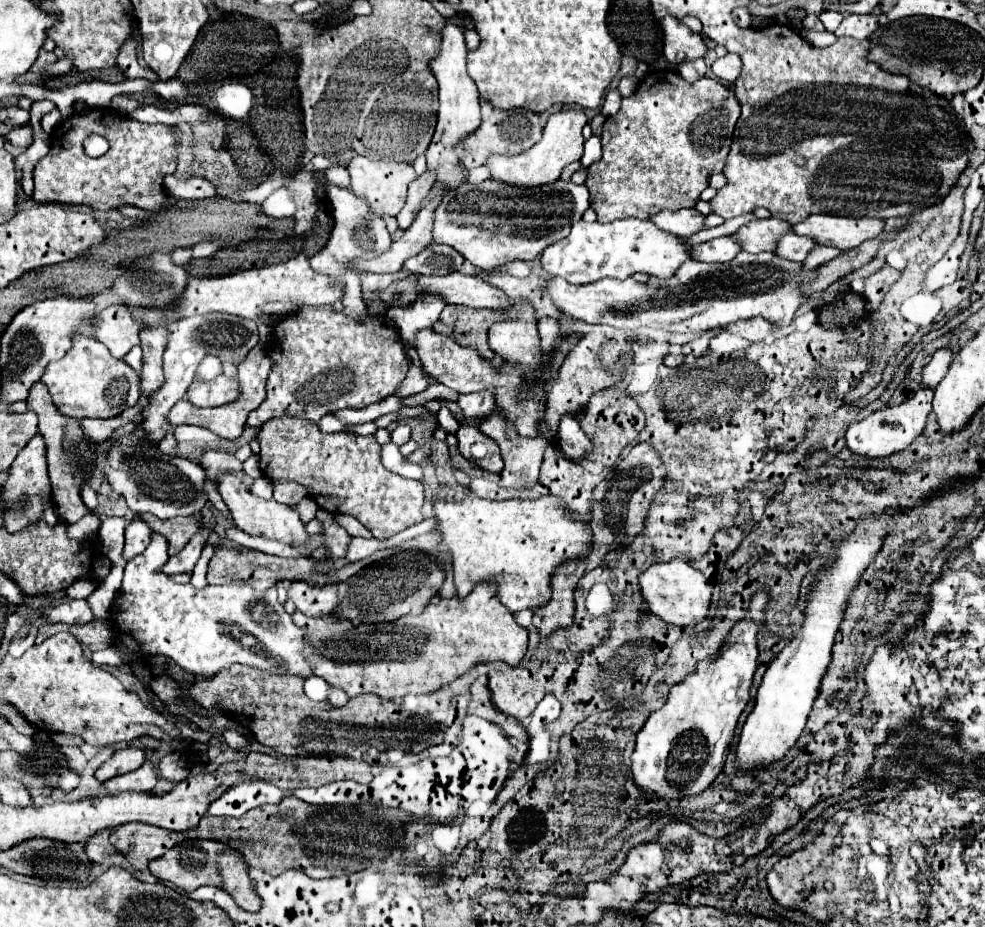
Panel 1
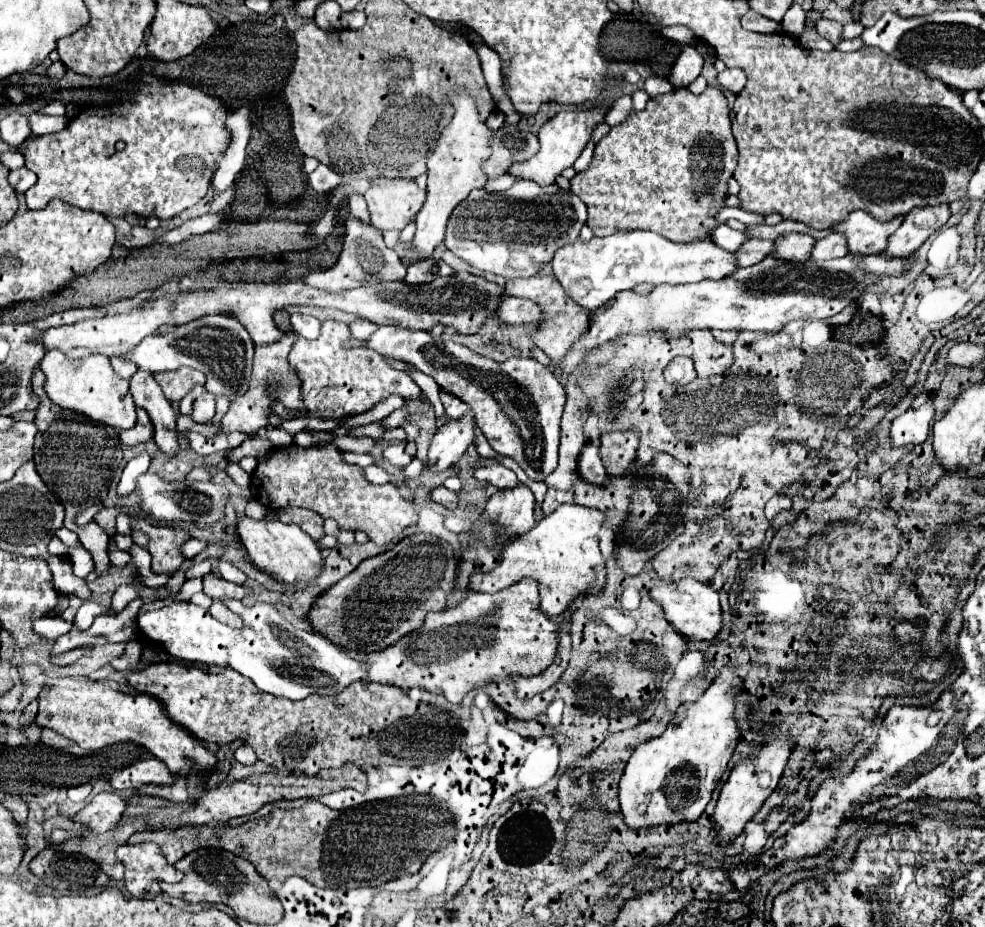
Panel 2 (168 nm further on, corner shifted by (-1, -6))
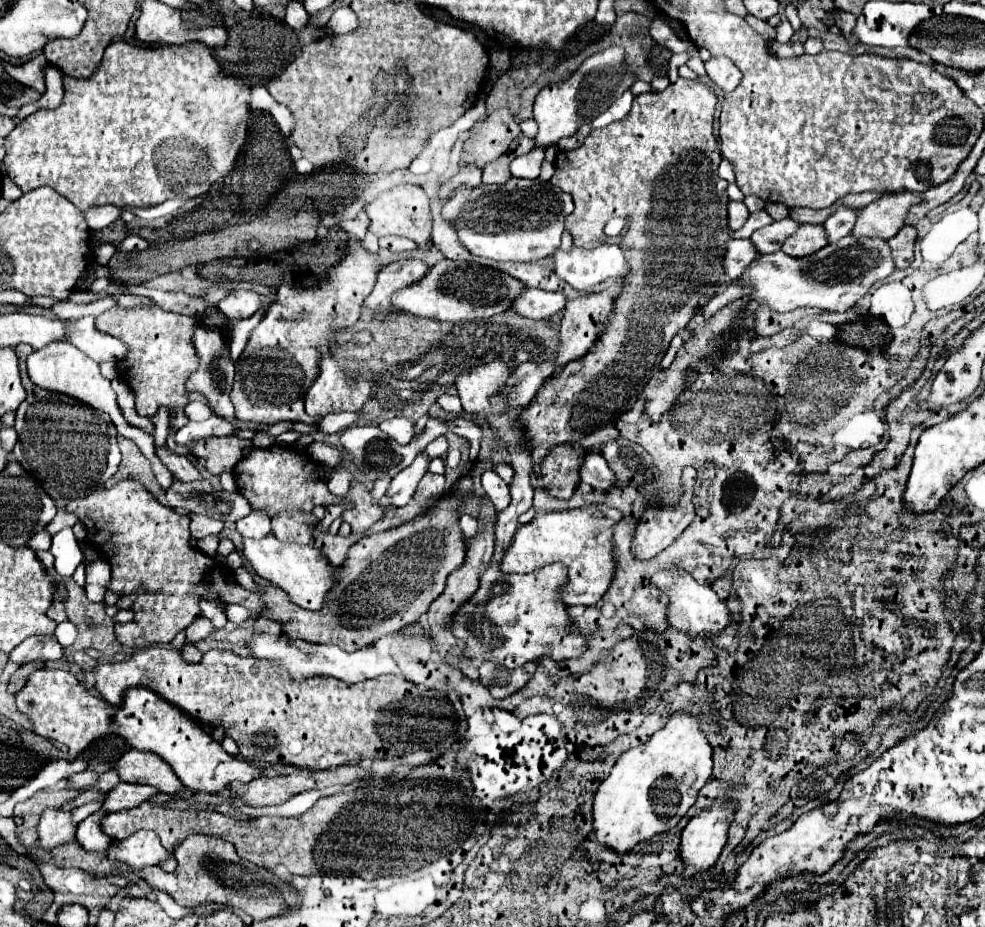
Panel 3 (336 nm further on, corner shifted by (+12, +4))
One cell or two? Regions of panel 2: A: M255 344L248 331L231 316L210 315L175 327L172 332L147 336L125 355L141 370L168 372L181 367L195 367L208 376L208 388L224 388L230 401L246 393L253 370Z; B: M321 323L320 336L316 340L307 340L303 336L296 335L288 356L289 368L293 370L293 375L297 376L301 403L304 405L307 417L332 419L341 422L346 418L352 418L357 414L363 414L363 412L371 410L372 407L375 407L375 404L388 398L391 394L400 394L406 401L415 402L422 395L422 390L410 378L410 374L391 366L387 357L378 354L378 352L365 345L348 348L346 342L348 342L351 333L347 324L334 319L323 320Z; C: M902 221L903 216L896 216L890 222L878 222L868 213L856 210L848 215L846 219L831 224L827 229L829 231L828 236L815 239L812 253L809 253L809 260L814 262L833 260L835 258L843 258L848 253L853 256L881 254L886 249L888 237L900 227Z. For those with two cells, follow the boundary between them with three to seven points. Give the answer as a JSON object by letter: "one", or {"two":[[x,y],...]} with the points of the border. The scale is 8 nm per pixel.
{"A":"one","B":"one","C":{"two":[[829,233],[840,233],[846,241],[846,249],[849,252]]}}

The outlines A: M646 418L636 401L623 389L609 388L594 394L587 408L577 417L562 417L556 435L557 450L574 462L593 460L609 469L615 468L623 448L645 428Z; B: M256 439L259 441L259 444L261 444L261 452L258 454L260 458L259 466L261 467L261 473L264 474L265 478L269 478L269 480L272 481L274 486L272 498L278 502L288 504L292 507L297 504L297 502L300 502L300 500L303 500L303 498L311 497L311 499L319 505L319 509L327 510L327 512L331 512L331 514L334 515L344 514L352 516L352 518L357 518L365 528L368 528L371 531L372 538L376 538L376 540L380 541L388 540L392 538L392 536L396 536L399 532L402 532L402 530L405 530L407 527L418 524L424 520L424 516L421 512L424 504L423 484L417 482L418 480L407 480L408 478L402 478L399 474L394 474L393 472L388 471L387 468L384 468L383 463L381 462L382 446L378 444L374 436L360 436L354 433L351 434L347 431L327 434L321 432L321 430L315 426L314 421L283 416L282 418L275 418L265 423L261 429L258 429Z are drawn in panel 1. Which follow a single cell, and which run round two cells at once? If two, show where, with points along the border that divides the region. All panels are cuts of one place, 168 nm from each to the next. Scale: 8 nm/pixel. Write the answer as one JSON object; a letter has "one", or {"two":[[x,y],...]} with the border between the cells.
{"A":{"two":[[577,417],[582,431],[593,446],[593,449],[586,458]]},"B":{"two":[[272,482],[290,481],[299,483],[308,496]]}}

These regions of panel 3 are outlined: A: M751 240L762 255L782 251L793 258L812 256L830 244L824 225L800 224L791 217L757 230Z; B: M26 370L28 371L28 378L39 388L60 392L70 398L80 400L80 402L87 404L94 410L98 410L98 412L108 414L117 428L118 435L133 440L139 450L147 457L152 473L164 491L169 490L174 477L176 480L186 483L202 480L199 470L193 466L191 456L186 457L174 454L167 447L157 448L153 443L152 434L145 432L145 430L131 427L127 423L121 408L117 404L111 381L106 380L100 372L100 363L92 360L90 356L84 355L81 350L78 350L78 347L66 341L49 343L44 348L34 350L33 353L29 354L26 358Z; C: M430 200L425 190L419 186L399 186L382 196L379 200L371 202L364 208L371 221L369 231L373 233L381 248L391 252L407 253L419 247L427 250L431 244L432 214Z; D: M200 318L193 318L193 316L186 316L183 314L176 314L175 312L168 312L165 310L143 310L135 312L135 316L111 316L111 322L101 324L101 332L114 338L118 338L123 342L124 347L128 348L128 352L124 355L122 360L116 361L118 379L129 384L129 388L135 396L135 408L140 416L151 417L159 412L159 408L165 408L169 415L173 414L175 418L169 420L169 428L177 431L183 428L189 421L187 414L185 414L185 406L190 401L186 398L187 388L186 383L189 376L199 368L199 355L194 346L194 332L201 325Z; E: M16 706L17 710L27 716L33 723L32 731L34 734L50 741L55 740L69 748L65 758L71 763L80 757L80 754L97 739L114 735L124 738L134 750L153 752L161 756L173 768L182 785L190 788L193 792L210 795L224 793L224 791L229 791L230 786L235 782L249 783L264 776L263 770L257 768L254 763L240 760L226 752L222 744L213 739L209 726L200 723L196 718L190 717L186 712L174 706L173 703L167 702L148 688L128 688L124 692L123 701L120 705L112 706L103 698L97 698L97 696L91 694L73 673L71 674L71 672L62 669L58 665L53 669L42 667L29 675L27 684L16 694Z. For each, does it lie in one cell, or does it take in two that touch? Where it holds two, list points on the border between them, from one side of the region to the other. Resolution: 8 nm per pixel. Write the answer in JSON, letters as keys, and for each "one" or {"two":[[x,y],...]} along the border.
{"A":{"two":[[800,224],[797,231],[782,244],[781,250]]},"B":{"two":[[156,447],[156,455],[173,477]]},"C":{"two":[[379,240],[383,236],[394,234],[408,237],[416,246]]},"D":"one","E":"one"}

